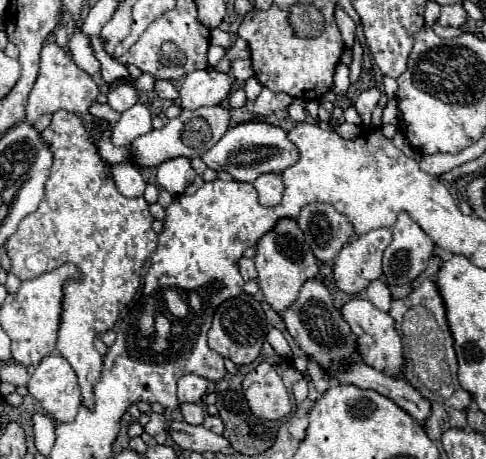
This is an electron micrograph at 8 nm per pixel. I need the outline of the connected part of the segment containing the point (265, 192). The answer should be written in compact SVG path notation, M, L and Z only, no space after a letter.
M260 175L254 181L254 189L258 191L258 201L264 207L276 207L284 197L284 183L280 175Z

